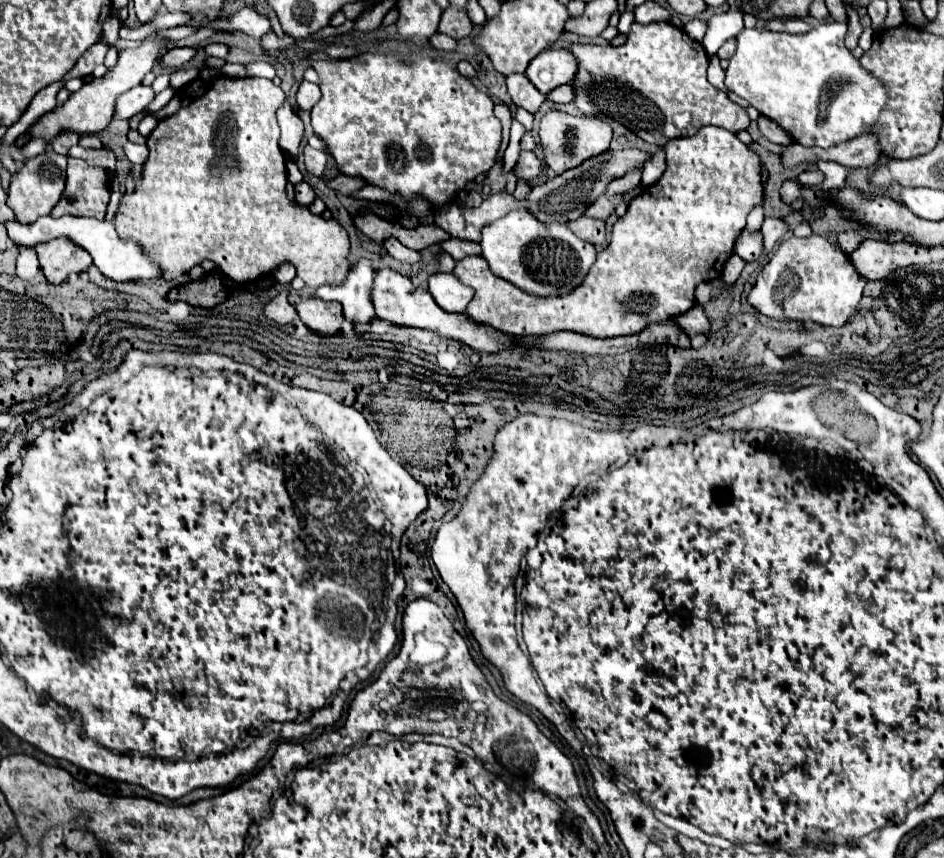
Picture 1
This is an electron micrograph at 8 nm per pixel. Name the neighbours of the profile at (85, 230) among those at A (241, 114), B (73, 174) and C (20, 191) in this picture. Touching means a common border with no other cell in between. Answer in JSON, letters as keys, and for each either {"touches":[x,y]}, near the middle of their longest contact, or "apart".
{"A":{"touches":[140,247]},"B":{"touches":[77,215]},"C":{"touches":[33,221]}}

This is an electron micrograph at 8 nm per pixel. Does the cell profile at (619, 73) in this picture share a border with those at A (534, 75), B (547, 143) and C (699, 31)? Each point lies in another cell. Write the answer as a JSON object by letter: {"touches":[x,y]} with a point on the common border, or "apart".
{"A":{"touches":[578,64]},"B":{"touches":[594,116]},"C":{"touches":[690,37]}}

